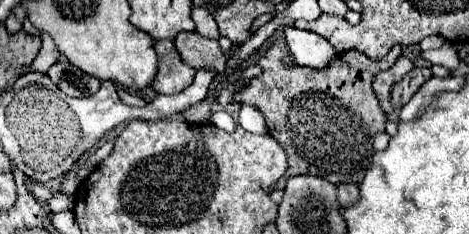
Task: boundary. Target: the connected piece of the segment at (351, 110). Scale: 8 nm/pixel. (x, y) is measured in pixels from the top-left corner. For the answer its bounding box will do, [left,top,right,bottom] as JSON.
[237,39,401,189]

